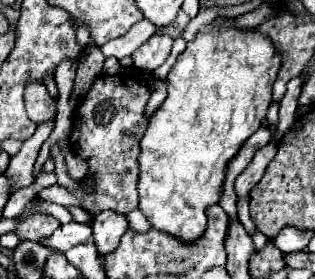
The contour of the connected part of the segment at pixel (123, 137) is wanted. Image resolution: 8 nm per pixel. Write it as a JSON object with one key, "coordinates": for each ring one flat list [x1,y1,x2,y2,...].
{"coordinates":[[100,75,80,101,74,129,70,133,72,151,88,163,88,173,82,179,86,193,78,197,68,187,56,183,42,189,40,197,64,207,82,207,92,215,98,215,106,209,114,213,128,213,136,209,136,155,140,153,140,139,148,127,144,113,150,93,150,87,132,75]]}

